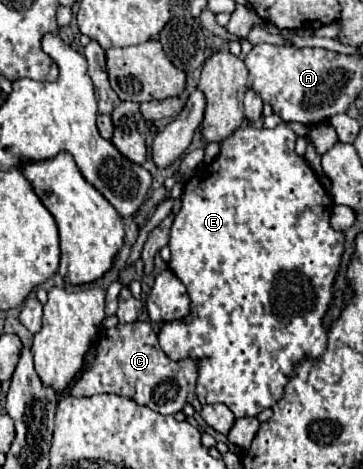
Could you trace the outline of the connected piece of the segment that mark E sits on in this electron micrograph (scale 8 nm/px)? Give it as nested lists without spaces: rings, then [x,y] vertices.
[[[278,125],[274,129],[266,127],[240,127],[234,135],[230,135],[220,149],[220,155],[216,161],[206,169],[206,177],[199,177],[198,171],[186,181],[184,193],[182,193],[182,207],[172,223],[172,239],[168,247],[172,249],[172,271],[174,275],[184,283],[188,295],[190,295],[190,313],[180,321],[168,321],[158,333],[160,347],[164,353],[174,359],[186,359],[186,357],[198,357],[198,383],[196,383],[196,395],[202,405],[206,403],[224,403],[230,407],[230,411],[240,417],[256,417],[262,409],[274,407],[278,399],[284,393],[286,383],[294,377],[294,367],[302,359],[320,359],[326,351],[326,329],[322,325],[322,319],[332,305],[334,297],[334,279],[338,273],[338,267],[342,263],[344,253],[344,233],[334,231],[330,225],[332,215],[332,197],[326,193],[326,189],[316,179],[312,167],[306,163],[304,157],[296,155],[294,143],[298,135],[288,125]]]

